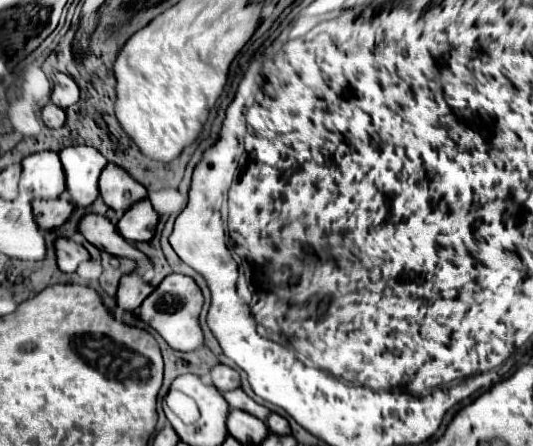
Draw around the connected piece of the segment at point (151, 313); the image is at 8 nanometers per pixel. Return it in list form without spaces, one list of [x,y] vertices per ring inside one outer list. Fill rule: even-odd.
[[[169,275],[161,281],[157,289],[141,303],[139,307],[139,319],[153,327],[171,349],[175,351],[195,351],[203,343],[203,333],[199,327],[199,313],[203,307],[203,295],[197,287],[197,283],[187,275]]]

